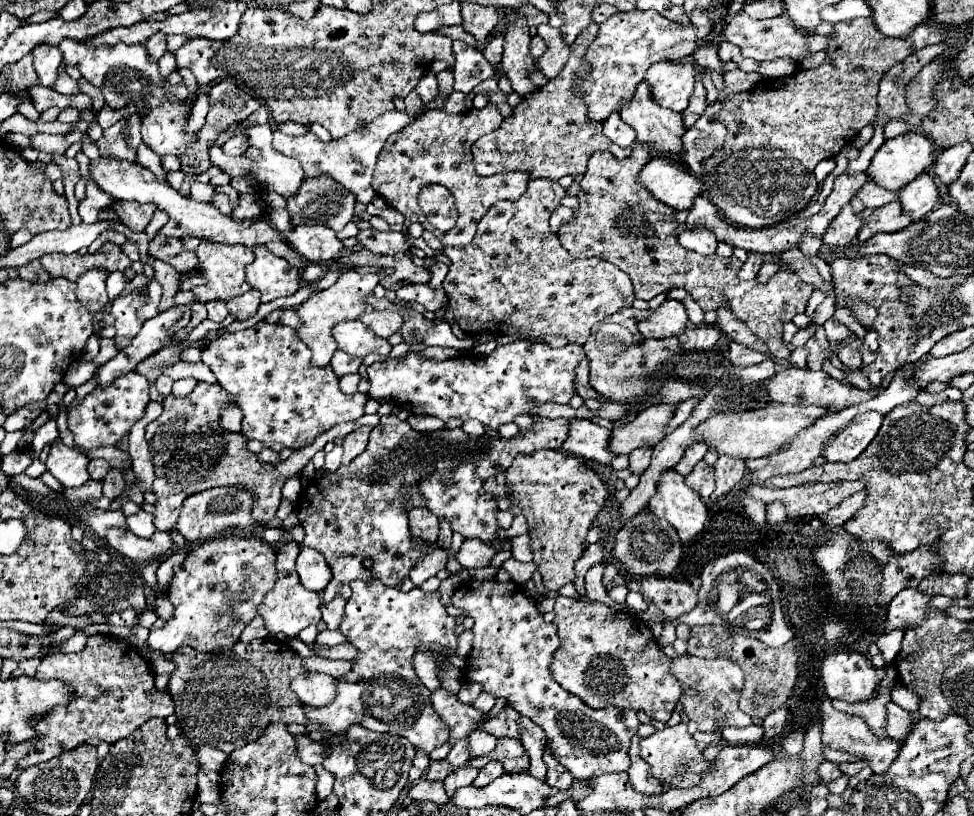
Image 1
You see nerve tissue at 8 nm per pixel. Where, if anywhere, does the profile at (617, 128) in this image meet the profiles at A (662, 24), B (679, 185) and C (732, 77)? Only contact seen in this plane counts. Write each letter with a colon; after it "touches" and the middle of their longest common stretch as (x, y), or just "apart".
A: touches (610, 115)
B: apart
C: apart

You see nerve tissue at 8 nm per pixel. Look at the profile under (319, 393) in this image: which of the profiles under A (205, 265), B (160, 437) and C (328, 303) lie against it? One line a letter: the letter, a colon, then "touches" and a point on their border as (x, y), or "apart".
A: apart
B: touches (329, 429)
C: touches (310, 350)

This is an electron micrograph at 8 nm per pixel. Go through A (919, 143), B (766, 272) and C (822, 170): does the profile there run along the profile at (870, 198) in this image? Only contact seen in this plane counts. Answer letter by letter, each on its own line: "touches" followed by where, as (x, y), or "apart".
A: touches (882, 187)
B: apart
C: apart

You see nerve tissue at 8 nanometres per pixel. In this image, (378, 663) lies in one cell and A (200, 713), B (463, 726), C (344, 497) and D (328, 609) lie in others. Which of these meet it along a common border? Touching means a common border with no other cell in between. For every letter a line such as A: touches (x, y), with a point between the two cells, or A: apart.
A: touches (304, 713)
B: touches (440, 716)
C: touches (379, 581)
D: touches (343, 614)

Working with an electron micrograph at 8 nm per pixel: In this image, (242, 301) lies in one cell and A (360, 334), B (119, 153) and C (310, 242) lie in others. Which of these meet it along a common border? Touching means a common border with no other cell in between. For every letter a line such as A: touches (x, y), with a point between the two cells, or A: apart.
A: apart
B: apart
C: apart

